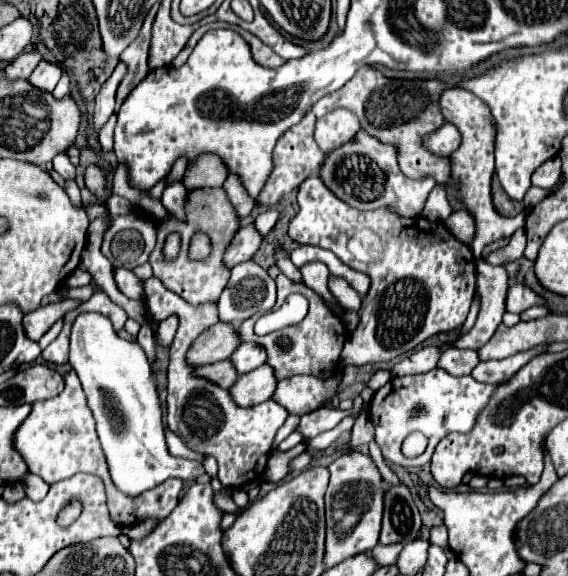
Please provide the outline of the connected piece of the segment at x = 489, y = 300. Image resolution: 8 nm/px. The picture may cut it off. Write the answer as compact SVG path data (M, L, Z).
M486 263L476 265L476 291L481 296L481 310L475 326L457 338L459 348L481 348L501 324L509 290L509 272L504 267Z

